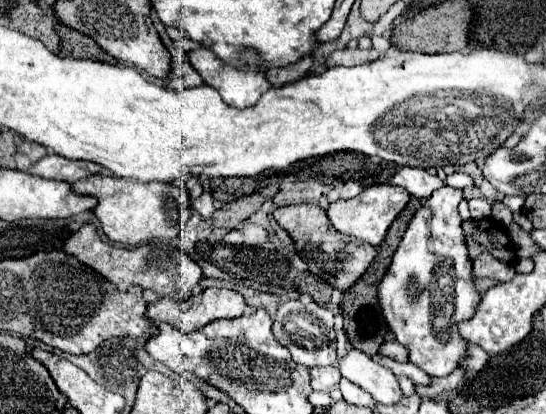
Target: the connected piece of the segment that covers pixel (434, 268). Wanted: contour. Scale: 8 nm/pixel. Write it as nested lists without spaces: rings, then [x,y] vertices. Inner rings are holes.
[[[442,186],[416,210],[378,286],[382,312],[394,338],[410,350],[410,362],[428,376],[448,376],[464,360],[466,342],[458,334],[458,324],[474,314],[480,300],[458,216],[462,198],[462,190]]]

